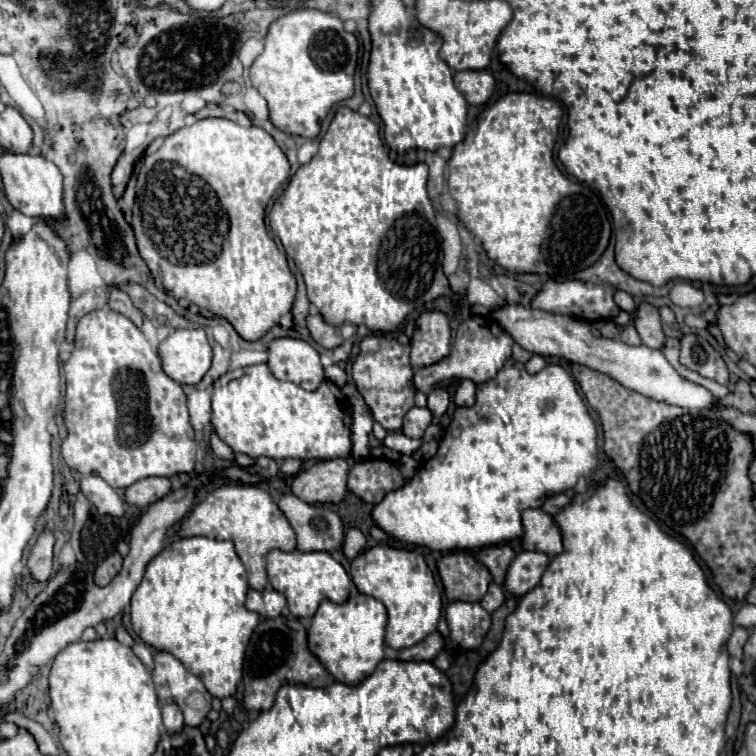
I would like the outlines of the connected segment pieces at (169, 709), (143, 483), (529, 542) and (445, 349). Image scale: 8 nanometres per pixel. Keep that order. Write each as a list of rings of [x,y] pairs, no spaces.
[[[164,705],[162,707],[162,719],[164,719],[164,729],[168,733],[180,733],[184,729],[182,711],[176,705]]]
[[[146,477],[136,483],[132,483],[126,489],[126,503],[136,507],[152,505],[154,501],[162,499],[170,491],[170,479],[166,477]]]
[[[526,509],[522,513],[524,537],[522,545],[528,551],[544,551],[550,557],[562,553],[562,535],[552,515],[542,509]]]
[[[426,311],[418,317],[412,335],[410,363],[428,367],[450,353],[450,319],[442,311]]]

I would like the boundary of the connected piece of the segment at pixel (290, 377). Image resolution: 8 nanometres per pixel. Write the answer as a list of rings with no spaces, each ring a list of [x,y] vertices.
[[[274,339],[268,347],[268,367],[276,379],[296,383],[306,391],[316,391],[326,379],[318,351],[302,339]]]

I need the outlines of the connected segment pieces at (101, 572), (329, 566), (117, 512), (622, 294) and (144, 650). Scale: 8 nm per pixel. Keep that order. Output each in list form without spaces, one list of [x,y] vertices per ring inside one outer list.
[[[118,553],[110,555],[108,559],[104,559],[98,567],[96,567],[96,573],[94,573],[94,583],[104,587],[112,581],[112,577],[120,571],[120,565],[122,565],[122,557]]]
[[[270,551],[266,561],[268,561],[268,567],[266,567],[268,579],[272,587],[286,597],[290,613],[300,619],[314,617],[322,599],[330,599],[334,603],[344,603],[348,599],[348,589],[352,581],[346,569],[336,559],[332,559],[330,553],[324,553],[324,551],[310,551],[310,553]]]
[[[98,475],[82,477],[80,489],[96,505],[100,515],[112,515],[112,517],[124,515],[124,501],[102,477]]]
[[[618,289],[618,291],[614,293],[614,301],[616,301],[616,305],[618,305],[622,311],[634,313],[634,309],[636,309],[636,301],[634,301],[626,291],[622,291],[622,289]]]
[[[134,643],[134,645],[132,645],[132,651],[140,657],[140,661],[142,661],[148,669],[152,669],[152,651],[150,651],[144,643]]]

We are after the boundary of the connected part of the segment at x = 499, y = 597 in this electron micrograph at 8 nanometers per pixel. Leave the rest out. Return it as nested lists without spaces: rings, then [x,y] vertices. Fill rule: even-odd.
[[[492,583],[492,585],[488,587],[488,593],[484,595],[484,599],[480,601],[480,605],[482,605],[488,613],[492,613],[492,611],[496,611],[502,603],[504,603],[504,589],[502,589],[500,585]]]

